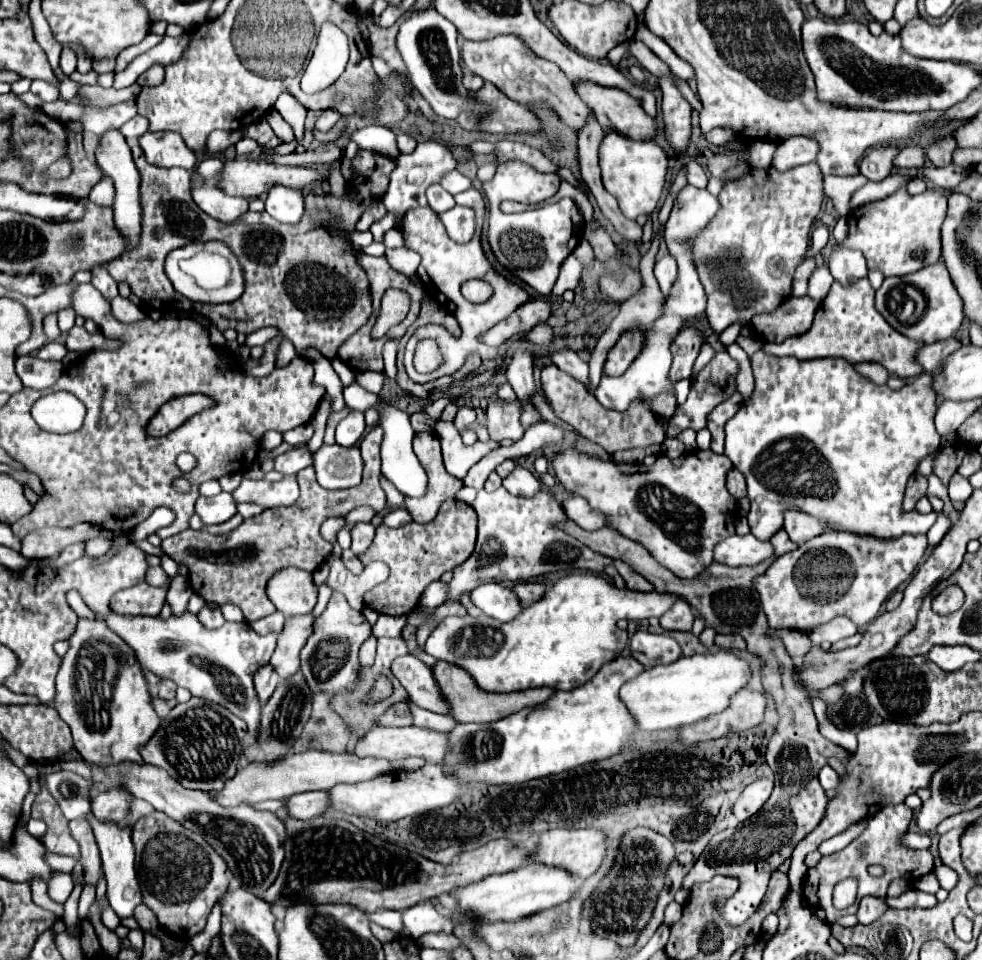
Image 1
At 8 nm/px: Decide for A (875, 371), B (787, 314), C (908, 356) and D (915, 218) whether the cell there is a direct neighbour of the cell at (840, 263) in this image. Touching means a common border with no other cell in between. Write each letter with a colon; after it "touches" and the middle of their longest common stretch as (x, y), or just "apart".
A: apart
B: apart
C: touches (851, 283)
D: touches (858, 251)

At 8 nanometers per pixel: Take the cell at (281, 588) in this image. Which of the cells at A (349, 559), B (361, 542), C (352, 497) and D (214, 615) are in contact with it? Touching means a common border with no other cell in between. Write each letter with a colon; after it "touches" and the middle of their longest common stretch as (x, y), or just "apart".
A: apart
B: apart
C: touches (272, 575)
D: apart

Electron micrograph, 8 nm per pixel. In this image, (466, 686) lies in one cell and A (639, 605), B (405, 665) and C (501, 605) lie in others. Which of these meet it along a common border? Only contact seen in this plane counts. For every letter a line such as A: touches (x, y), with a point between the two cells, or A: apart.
A: touches (491, 691)
B: touches (439, 690)
C: apart

